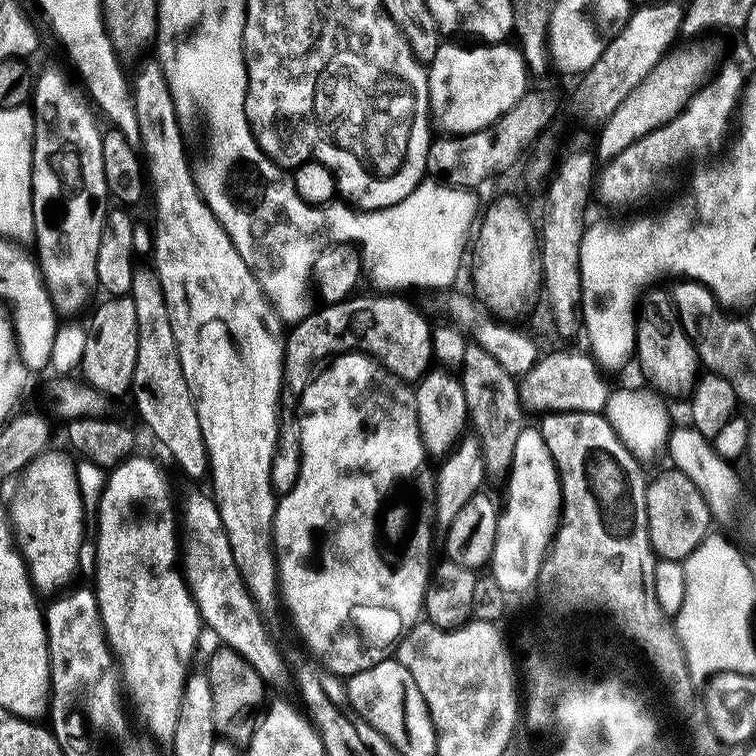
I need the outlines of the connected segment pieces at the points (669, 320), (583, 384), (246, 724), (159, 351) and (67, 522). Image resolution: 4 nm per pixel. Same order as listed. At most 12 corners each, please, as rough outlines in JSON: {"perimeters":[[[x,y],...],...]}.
{"perimeters":[[[667,291],[638,304],[635,363],[661,397],[702,368]],[[587,351],[541,355],[519,381],[530,413],[598,412],[610,387]],[[218,647],[206,675],[217,737],[247,746],[266,685],[232,648]],[[137,267],[130,396],[188,476],[209,471],[155,267]],[[44,451],[10,503],[33,585],[75,574],[84,500],[73,457]]]}

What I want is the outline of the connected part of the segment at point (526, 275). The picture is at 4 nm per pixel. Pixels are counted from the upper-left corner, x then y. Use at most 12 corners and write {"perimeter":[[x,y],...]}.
{"perimeter":[[500,196],[474,232],[472,284],[516,322],[541,299],[538,228]]}

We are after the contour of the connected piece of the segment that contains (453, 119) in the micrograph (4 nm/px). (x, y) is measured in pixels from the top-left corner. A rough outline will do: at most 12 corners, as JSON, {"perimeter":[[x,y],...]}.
{"perimeter":[[441,43],[431,119],[448,134],[491,128],[529,91],[524,53]]}

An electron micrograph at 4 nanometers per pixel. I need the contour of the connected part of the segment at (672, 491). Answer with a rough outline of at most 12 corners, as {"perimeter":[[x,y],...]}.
{"perimeter":[[686,474],[646,484],[652,550],[684,561],[709,535],[709,501]]}

